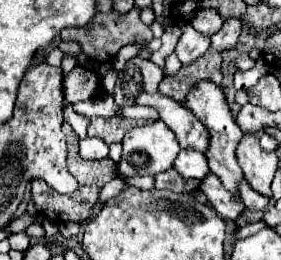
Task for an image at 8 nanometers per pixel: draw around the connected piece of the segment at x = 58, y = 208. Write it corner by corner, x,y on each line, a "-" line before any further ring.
65,121
63,123
63,133
67,135
67,145
69,145
69,153
67,153
67,167
69,173
79,181
79,187
75,193
71,195
61,195
57,191
53,191
45,181
41,179
33,179
31,181
31,195
37,207
37,213
45,215
51,221
75,221
75,223
83,223
91,217
91,211
95,209
97,201
99,201
99,191
105,183
109,183
113,177
117,177
117,165
111,159
103,159
103,161
85,161
79,157
79,137
73,131
73,127

